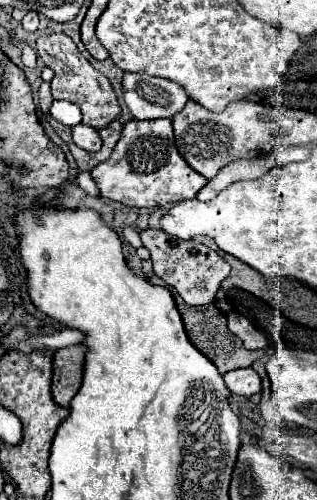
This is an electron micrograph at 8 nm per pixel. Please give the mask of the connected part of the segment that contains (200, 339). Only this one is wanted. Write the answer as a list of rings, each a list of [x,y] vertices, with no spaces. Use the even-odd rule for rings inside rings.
[[[173,294],[175,296],[175,304],[177,304],[177,310],[183,318],[183,324],[185,324],[185,330],[187,330],[187,336],[191,340],[191,344],[201,352],[205,354],[221,374],[227,374],[231,370],[237,370],[237,368],[247,368],[251,366],[255,360],[261,358],[261,352],[253,352],[253,350],[245,350],[241,340],[229,332],[227,328],[227,318],[223,312],[219,312],[213,304],[209,306],[201,306],[201,308],[195,308],[195,306],[187,306],[179,294]]]

